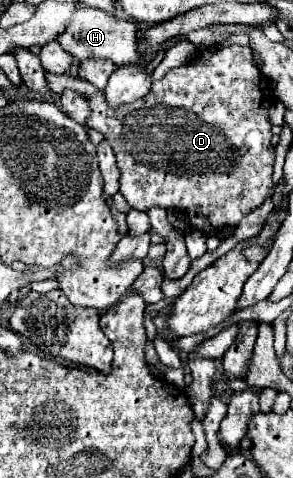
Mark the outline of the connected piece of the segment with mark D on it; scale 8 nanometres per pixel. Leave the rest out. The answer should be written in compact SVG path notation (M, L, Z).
M249 46L199 50L189 64L167 72L163 80L153 84L147 96L133 104L125 104L125 108L109 108L103 92L81 78L47 74L47 82L53 94L61 94L65 88L71 88L89 96L89 128L99 130L105 136L105 142L113 148L121 170L119 192L135 210L145 212L153 206L165 210L179 208L193 230L211 236L213 232L217 234L227 226L239 224L273 192L275 148L271 146L273 124L269 120L269 108L275 104L275 96L261 70L253 64Z

